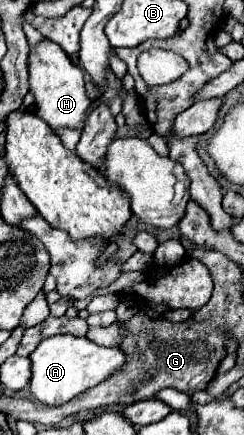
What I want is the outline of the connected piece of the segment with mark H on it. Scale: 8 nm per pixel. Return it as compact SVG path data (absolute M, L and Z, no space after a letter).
M43 39L29 53L29 87L35 93L35 107L37 115L45 119L53 129L69 127L75 131L85 129L85 121L89 117L91 99L85 89L83 71L71 63L67 53L53 41Z

